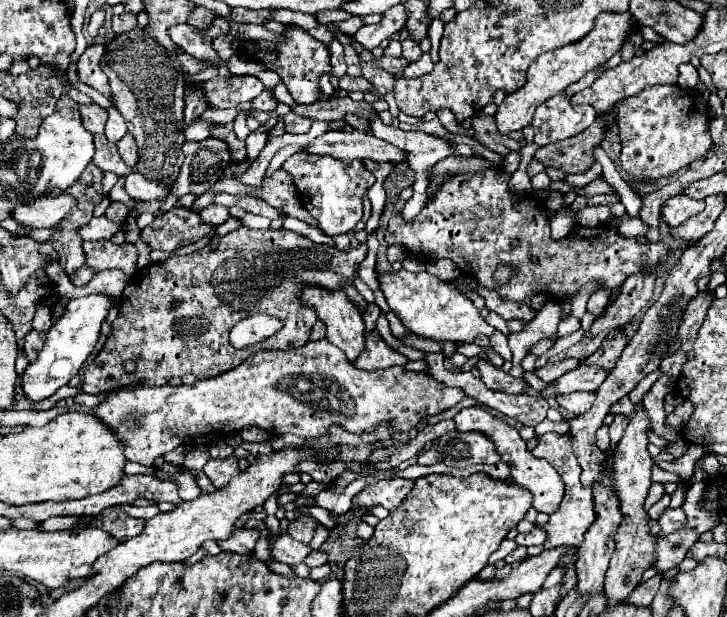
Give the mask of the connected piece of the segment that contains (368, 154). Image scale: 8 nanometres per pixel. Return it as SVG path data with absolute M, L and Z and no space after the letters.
M331 130L323 136L319 136L315 142L307 144L303 148L305 152L313 154L331 154L339 160L351 162L351 160L375 160L375 162L407 162L407 152L395 148L393 144L367 134L359 130Z

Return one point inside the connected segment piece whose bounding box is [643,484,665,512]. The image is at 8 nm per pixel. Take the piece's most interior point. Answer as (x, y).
(656, 491)

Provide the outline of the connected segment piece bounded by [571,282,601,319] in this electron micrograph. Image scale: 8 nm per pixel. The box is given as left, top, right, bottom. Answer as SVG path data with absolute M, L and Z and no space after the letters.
M589 282L589 284L585 284L572 300L571 315L581 319L586 312L586 305L589 297L600 288L600 282Z

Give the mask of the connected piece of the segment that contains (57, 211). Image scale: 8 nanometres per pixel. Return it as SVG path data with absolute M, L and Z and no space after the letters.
M71 194L63 196L43 196L43 200L33 200L15 208L15 220L31 228L51 228L59 224L73 208L77 200Z

